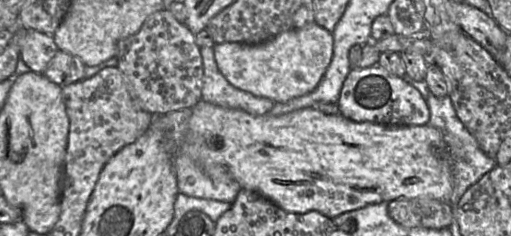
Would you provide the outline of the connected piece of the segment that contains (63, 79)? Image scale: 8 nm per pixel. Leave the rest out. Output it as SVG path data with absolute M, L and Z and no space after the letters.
M58 49L43 74L52 82L65 86L85 78L85 64L77 56Z

